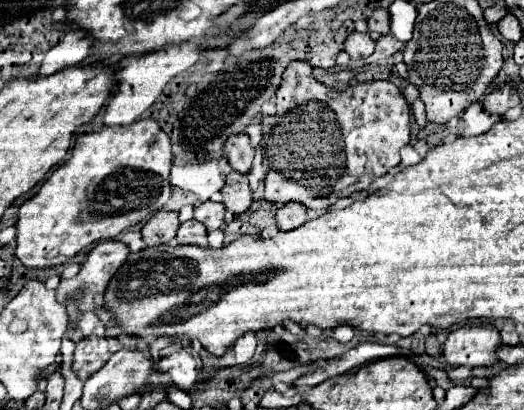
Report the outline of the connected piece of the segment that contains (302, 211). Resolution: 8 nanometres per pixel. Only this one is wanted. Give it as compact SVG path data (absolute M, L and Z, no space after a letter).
M289 202L285 204L283 208L277 210L277 226L287 232L287 230L295 230L299 228L301 224L307 222L307 208L303 204L297 204L297 202Z

